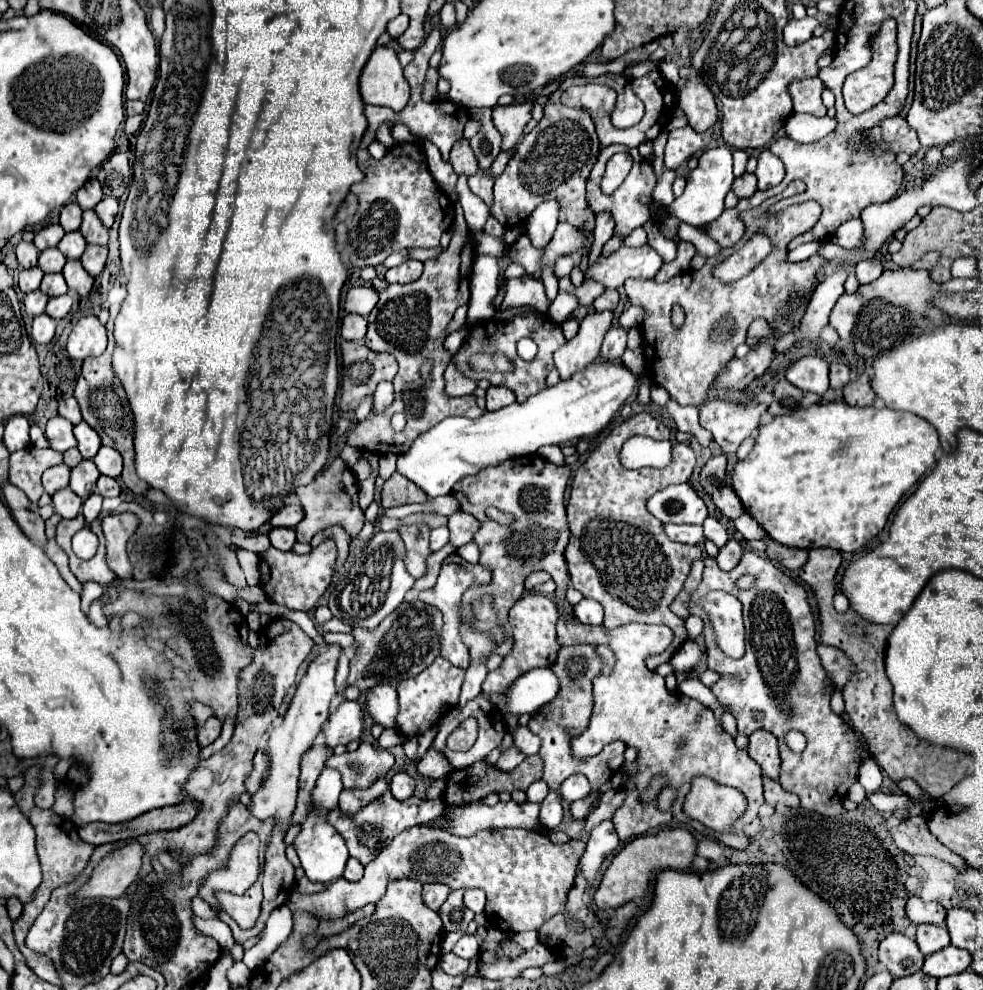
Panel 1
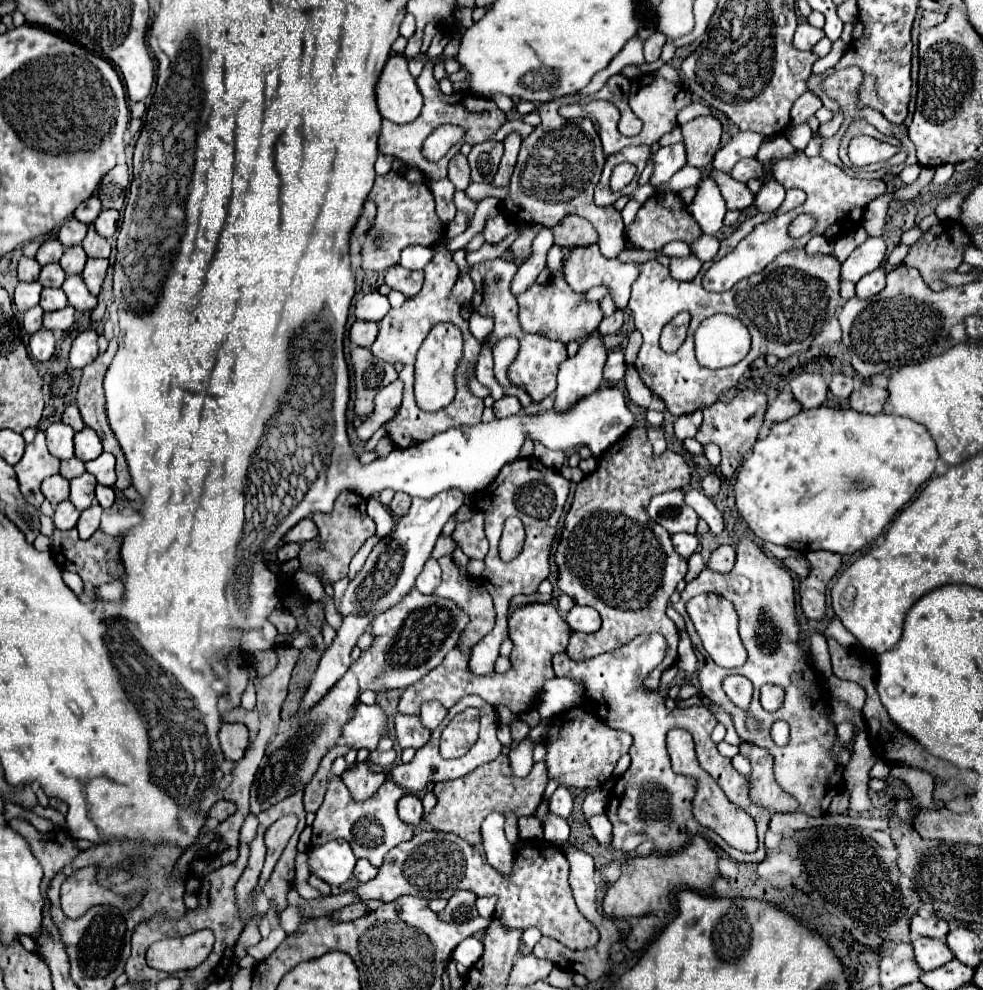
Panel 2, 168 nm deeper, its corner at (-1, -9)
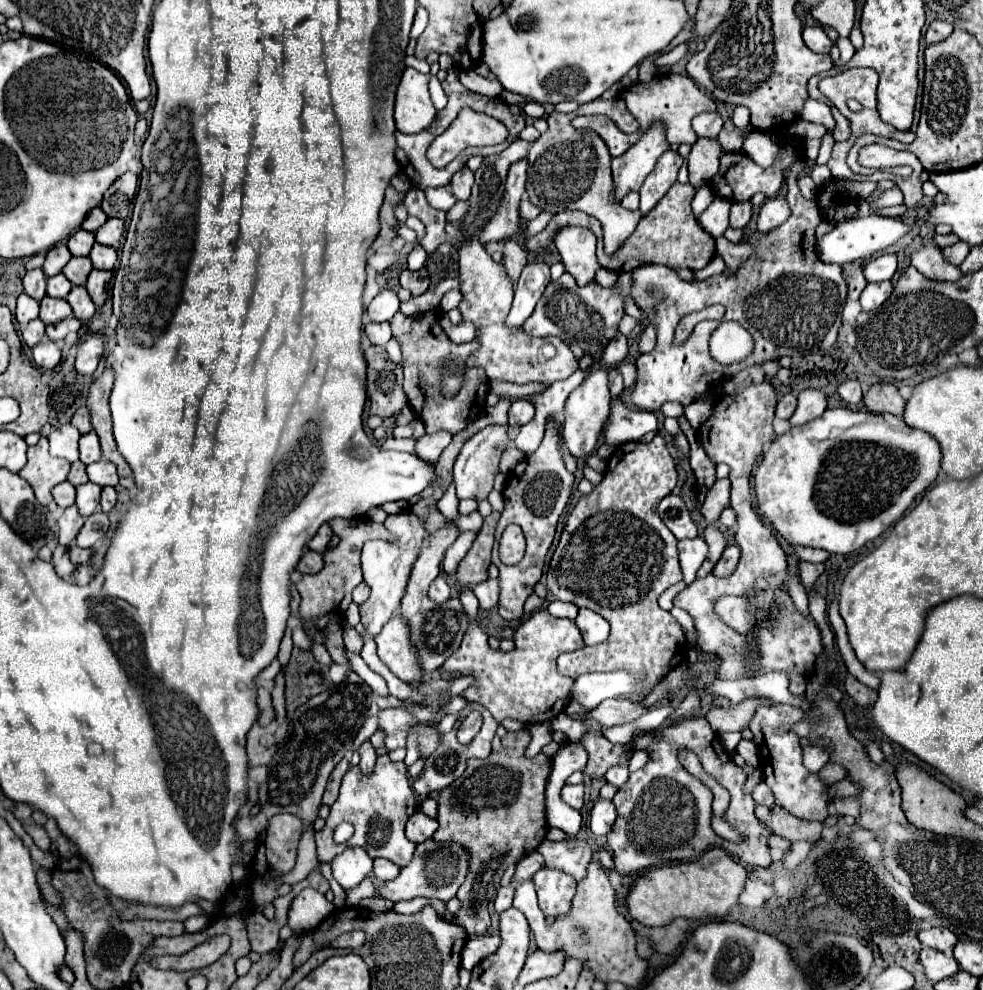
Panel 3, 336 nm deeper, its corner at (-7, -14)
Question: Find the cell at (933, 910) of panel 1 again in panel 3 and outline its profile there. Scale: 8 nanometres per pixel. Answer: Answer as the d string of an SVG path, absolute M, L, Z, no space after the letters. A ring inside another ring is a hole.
M930 928L930 930L922 930L918 938L920 938L922 946L940 950L940 952L944 952L944 954L950 954L952 948L954 948L956 942L958 942L958 938L956 938L948 928Z

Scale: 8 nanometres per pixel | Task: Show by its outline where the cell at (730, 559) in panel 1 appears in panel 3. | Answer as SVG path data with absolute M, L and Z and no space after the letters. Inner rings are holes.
M728 546L728 548L724 550L722 558L718 560L718 564L714 566L712 574L714 574L714 576L728 576L728 574L736 568L738 558L740 558L740 548L738 548L738 546Z

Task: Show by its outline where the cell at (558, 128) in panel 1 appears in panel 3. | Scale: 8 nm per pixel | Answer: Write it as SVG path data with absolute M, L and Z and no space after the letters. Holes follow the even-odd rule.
M548 114L548 132L544 132L528 154L528 182L530 200L550 212L582 210L600 220L604 230L604 252L614 254L636 230L640 212L626 210L614 198L614 182L610 172L610 152L606 144L590 130L576 130L570 122L578 114Z

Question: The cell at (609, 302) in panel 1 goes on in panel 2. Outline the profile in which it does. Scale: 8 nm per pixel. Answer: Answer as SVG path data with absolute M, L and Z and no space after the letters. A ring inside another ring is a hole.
M616 309L616 311L614 311L614 315L610 315L610 317L604 317L604 319L602 319L602 323L600 323L598 331L600 331L602 335L610 335L610 333L618 333L618 331L620 331L620 327L622 327L622 311L620 311L620 309Z

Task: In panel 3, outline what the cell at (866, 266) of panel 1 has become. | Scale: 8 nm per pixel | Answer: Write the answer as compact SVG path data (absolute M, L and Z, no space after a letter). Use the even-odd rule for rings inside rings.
M876 282L876 284L868 284L860 296L860 304L862 304L862 310L864 312L872 312L872 310L878 310L886 300L888 296L892 294L892 282Z

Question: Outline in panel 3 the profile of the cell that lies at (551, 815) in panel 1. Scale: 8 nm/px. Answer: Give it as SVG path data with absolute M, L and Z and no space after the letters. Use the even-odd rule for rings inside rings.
M566 784L562 788L562 798L572 808L578 808L580 810L582 804L584 804L584 784Z

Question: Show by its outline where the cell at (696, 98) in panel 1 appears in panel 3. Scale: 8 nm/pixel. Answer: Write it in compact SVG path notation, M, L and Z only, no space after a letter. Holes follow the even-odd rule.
M700 140L692 146L692 152L688 156L688 170L690 170L690 184L694 188L700 188L712 180L712 176L718 172L720 164L720 152L722 146L718 140Z

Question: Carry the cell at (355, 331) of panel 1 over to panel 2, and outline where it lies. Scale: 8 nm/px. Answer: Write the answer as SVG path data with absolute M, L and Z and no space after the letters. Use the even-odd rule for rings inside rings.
M356 321L352 327L350 327L350 341L360 345L360 347L370 347L376 339L376 331L378 331L378 325L376 323L370 323L370 321Z

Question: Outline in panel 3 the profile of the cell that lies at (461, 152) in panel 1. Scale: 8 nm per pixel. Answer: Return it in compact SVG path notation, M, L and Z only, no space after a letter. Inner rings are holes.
M464 166L462 170L456 172L456 176L450 182L450 190L456 200L468 200L470 198L470 188L474 182L474 174Z

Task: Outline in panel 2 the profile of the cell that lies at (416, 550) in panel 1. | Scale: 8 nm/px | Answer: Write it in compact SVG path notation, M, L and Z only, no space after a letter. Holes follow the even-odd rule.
M428 557L424 571L416 577L416 589L424 595L430 595L440 583L440 565L434 557Z

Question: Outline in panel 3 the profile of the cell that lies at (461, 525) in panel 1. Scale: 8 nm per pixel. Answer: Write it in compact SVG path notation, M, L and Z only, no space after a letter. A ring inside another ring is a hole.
M492 512L488 518L484 518L482 530L478 532L472 548L460 560L460 564L458 564L458 568L452 576L458 586L472 588L472 586L488 580L490 550L492 550L492 544L494 544L494 530L496 530L498 518L500 518L500 512Z

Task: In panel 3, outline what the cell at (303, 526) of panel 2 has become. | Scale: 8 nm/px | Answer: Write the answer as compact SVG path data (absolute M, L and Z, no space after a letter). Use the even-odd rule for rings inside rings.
M324 524L318 534L310 540L308 548L310 550L316 550L316 552L326 552L328 550L328 544L330 544L330 538L332 538L332 528L328 524Z

